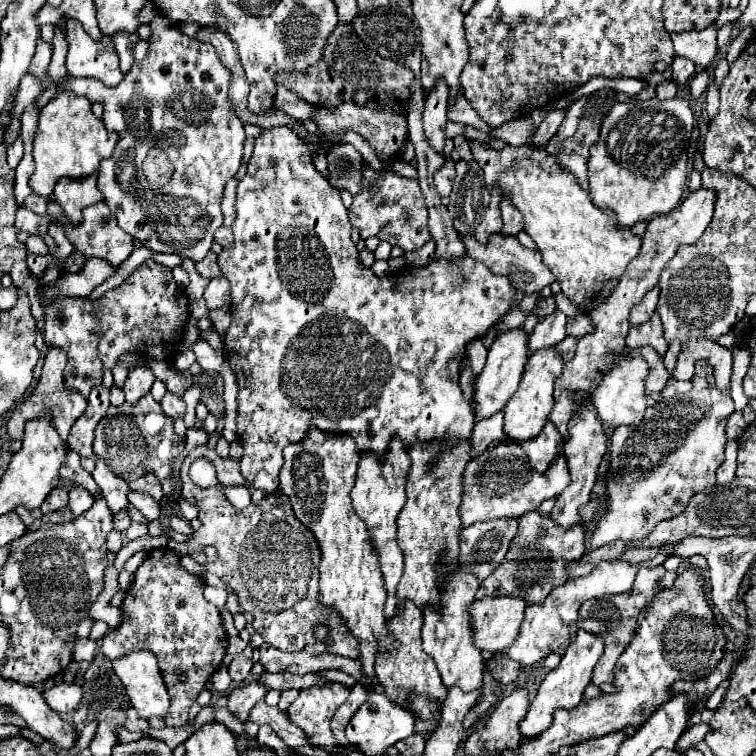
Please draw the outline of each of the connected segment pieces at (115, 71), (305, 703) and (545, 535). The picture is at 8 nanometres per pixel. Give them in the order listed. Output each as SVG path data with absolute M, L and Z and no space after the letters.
M71 21L71 47L67 53L67 73L71 77L93 77L107 87L121 83L123 73L119 71L119 57L111 39L93 41L79 21Z
M331 681L325 685L303 689L287 709L287 715L305 731L313 745L323 747L329 753L337 753L337 745L333 743L335 737L331 735L329 723L339 705L347 701L349 693L351 689L347 685Z
M529 511L527 515L523 515L519 519L519 531L513 537L509 547L511 549L507 551L507 555L503 559L503 565L499 565L481 583L481 587L477 591L477 599L483 599L483 597L521 597L527 605L543 603L543 599L553 591L553 587L559 587L559 585L569 581L569 573L567 573L569 563L579 563L579 559L585 553L585 531L579 523L569 527L569 529L563 529L551 519L551 515L541 515L539 511Z

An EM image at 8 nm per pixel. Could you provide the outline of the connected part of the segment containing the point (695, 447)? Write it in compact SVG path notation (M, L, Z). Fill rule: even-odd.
M701 359L695 363L695 377L691 379L693 389L687 395L673 397L669 401L659 401L653 407L647 407L643 423L635 427L617 427L611 437L611 463L605 473L607 479L607 493L609 503L603 511L601 519L595 523L595 531L591 533L591 547L597 549L601 545L609 545L617 539L621 541L633 541L633 539L645 539L655 523L661 523L663 519L671 519L671 515L679 515L687 507L693 495L703 491L705 487L715 485L715 471L723 463L725 455L725 425L727 417L735 411L733 399L727 393L719 391L713 377L713 367ZM643 511L649 511L649 517L643 515Z

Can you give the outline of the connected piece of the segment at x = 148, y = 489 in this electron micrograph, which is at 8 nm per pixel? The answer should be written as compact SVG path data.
M147 473L145 477L139 477L137 481L131 481L129 487L131 487L133 491L145 491L145 493L149 493L153 499L157 499L157 501L161 501L161 497L163 497L161 483L159 483L159 479L157 479L153 473Z

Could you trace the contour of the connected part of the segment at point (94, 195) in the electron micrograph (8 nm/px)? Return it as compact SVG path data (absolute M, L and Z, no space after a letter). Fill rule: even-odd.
M97 173L77 179L61 178L55 185L55 201L73 223L79 223L79 215L85 207L103 201L101 191L97 189Z

